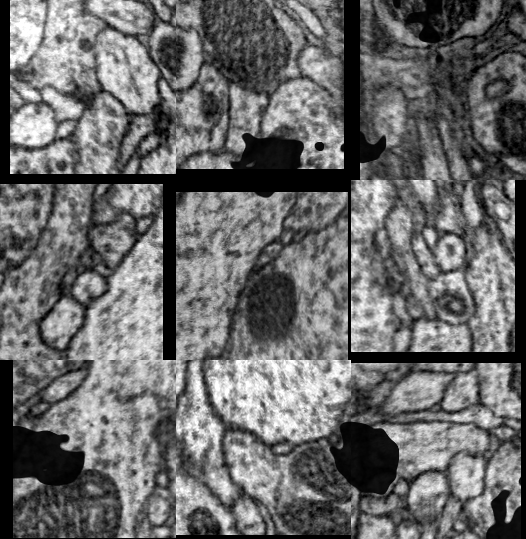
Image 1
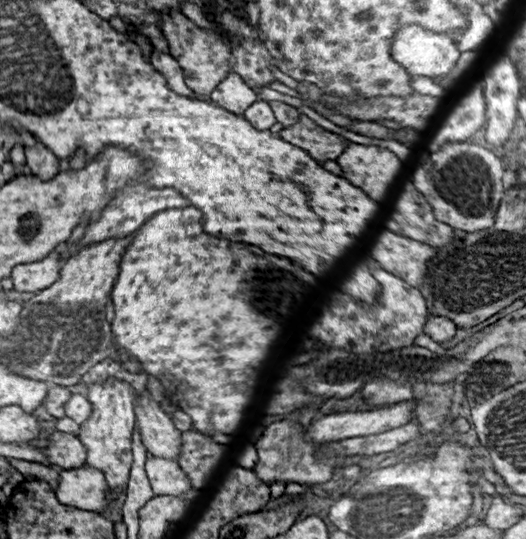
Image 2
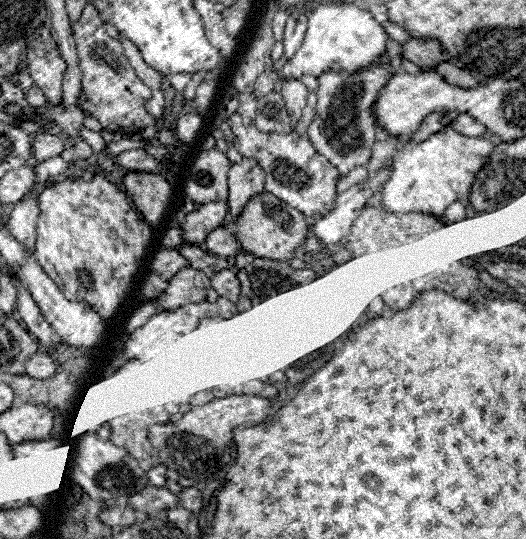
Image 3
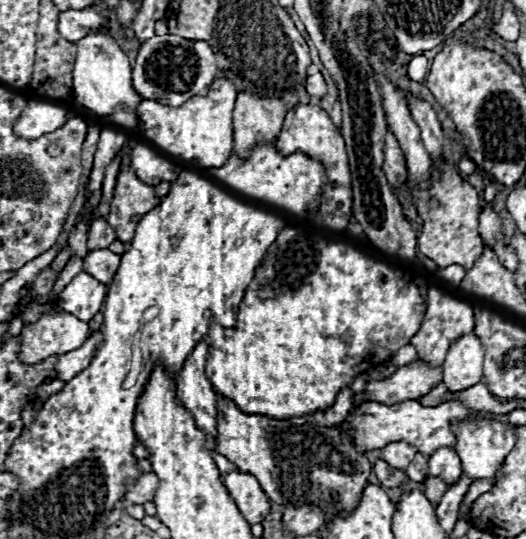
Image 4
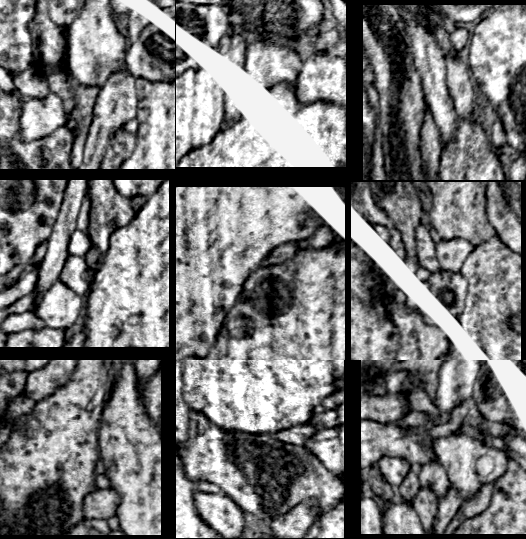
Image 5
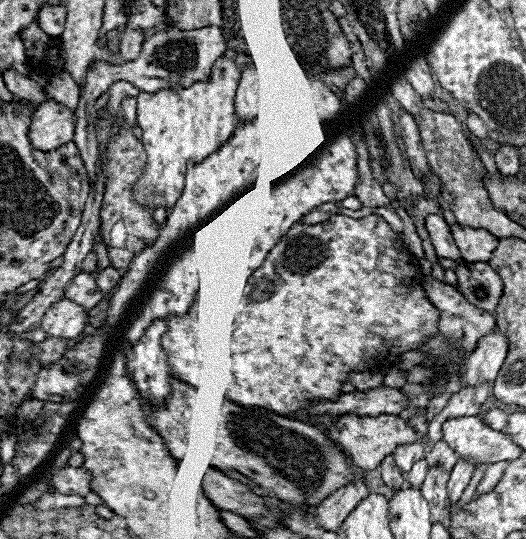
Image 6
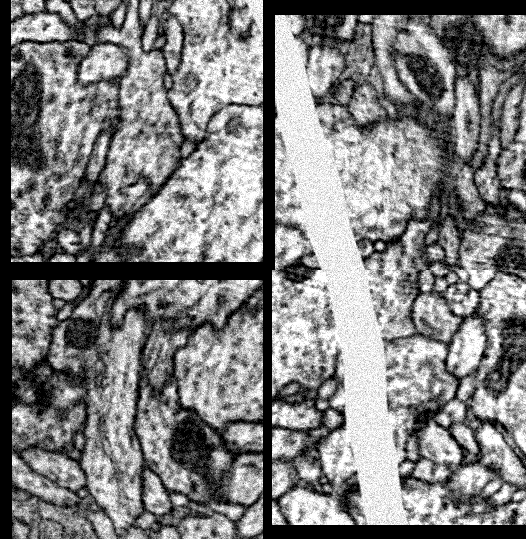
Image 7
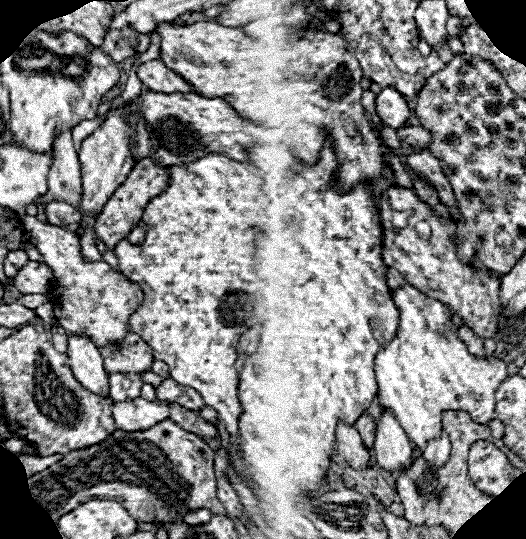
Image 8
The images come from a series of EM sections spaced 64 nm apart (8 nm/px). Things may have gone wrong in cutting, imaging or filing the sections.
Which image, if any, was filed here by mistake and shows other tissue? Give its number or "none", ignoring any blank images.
3

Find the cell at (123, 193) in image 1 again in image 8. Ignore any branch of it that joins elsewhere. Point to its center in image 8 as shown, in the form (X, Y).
(429, 371)

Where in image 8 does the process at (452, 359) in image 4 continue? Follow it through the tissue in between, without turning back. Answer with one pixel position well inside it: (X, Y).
(84, 358)

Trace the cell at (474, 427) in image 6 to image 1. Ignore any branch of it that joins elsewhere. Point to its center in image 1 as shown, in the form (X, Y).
(467, 474)

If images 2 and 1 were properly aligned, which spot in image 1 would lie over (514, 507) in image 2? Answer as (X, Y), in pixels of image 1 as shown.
(510, 14)

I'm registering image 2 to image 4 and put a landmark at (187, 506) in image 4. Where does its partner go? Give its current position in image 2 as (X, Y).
(27, 207)

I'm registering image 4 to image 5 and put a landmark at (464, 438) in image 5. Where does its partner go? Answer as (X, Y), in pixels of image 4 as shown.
(475, 413)

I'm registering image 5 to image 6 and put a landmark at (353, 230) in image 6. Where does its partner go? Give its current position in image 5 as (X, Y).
(322, 263)

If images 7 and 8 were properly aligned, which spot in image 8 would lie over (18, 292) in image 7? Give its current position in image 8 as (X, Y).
(410, 66)

